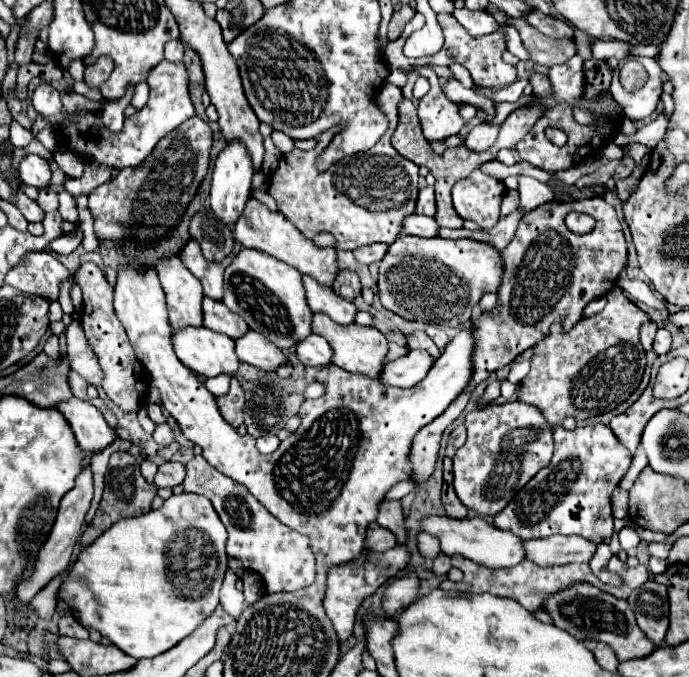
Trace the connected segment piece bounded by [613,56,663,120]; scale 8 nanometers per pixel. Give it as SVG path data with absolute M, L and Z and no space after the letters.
M639 56L637 60L645 66L645 70L649 74L647 84L641 90L637 90L637 92L623 90L617 74L613 74L613 98L621 106L623 114L629 116L631 120L641 120L641 118L651 116L655 112L659 96L663 92L663 78L661 78L663 70L659 68L659 64L653 58L643 58L643 56Z

